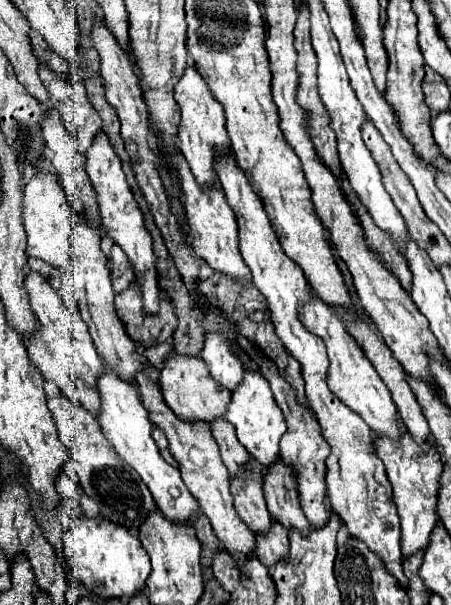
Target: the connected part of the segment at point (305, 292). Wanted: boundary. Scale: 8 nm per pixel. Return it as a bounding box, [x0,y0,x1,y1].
[218,155,410,589]

